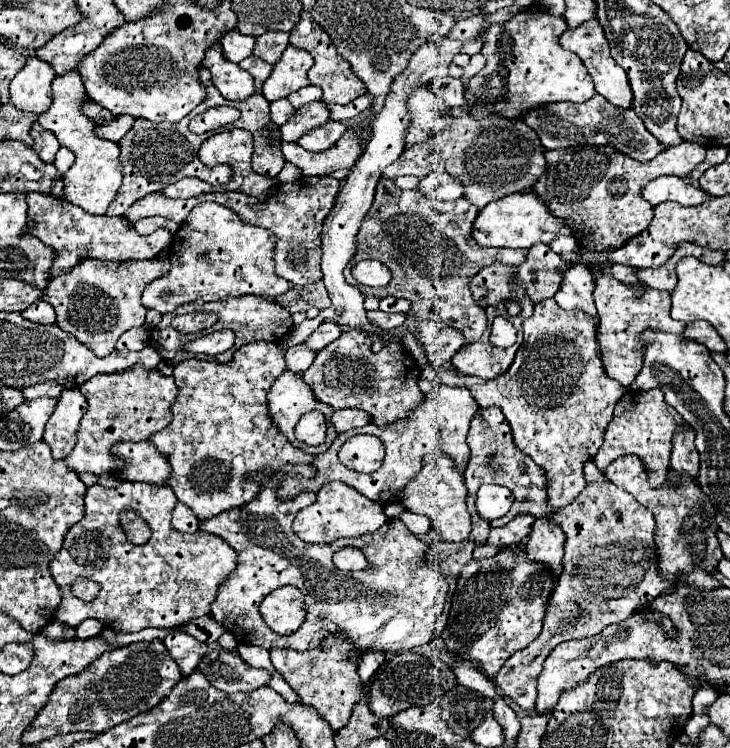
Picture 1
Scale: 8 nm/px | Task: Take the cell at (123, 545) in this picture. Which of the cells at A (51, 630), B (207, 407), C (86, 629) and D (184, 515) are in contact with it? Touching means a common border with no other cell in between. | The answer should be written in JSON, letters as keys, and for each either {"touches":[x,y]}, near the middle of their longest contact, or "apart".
{"A":{"touches":[64,624]},"B":{"touches":[173,493]},"C":{"touches":[88,619]},"D":{"touches":[178,529]}}

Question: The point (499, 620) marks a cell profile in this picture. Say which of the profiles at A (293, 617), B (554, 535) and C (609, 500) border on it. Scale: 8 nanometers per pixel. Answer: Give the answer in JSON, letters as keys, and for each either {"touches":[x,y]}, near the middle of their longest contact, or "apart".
{"A":"apart","B":{"touches":[539,561]},"C":{"touches":[536,637]}}

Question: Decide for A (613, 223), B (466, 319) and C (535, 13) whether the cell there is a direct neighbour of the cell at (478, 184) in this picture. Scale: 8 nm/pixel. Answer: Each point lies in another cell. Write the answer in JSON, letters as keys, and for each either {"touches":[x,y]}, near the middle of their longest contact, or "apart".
{"A":{"touches":[542,173]},"B":{"touches":[471,202]},"C":{"touches":[501,116]}}

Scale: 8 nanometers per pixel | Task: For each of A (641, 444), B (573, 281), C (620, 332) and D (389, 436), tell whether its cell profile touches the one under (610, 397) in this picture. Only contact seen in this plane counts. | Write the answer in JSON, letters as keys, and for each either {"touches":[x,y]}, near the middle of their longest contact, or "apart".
{"A":{"touches":[609,423]},"B":{"touches":[574,309]},"C":{"touches":[601,362]},"D":{"touches":[463,387]}}

